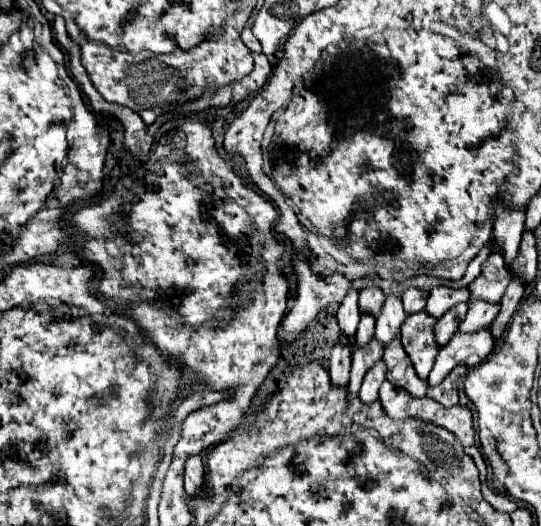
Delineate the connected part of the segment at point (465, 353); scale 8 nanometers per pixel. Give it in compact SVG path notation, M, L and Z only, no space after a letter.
M486 327L482 331L476 331L474 335L470 333L460 333L456 331L446 343L434 363L434 369L430 371L428 383L438 385L458 363L464 363L468 367L478 365L482 359L488 357L488 353L494 349L494 337L492 331Z

